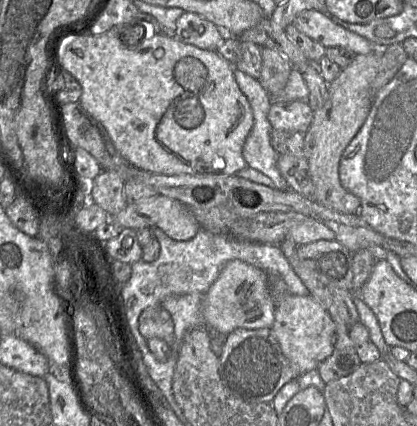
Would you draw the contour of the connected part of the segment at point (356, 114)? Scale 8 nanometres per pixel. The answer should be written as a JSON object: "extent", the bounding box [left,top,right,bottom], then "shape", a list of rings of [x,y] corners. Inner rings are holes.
{"extent":[304,50,381,214],"shape":[[[381,50],[369,54],[357,54],[351,64],[343,68],[336,79],[329,84],[328,97],[321,108],[316,110],[313,120],[304,133],[304,156],[306,157],[314,184],[313,200],[340,213],[358,214],[360,199],[346,190],[339,177],[340,159],[345,148],[364,124],[372,106],[371,85],[375,79],[381,59]]]}

